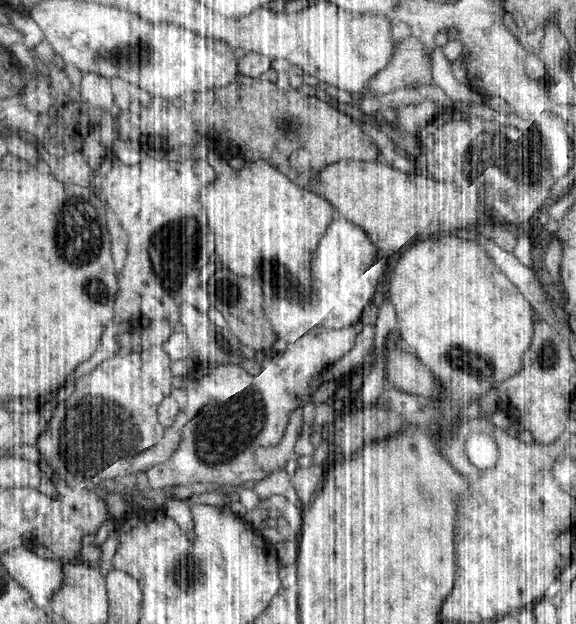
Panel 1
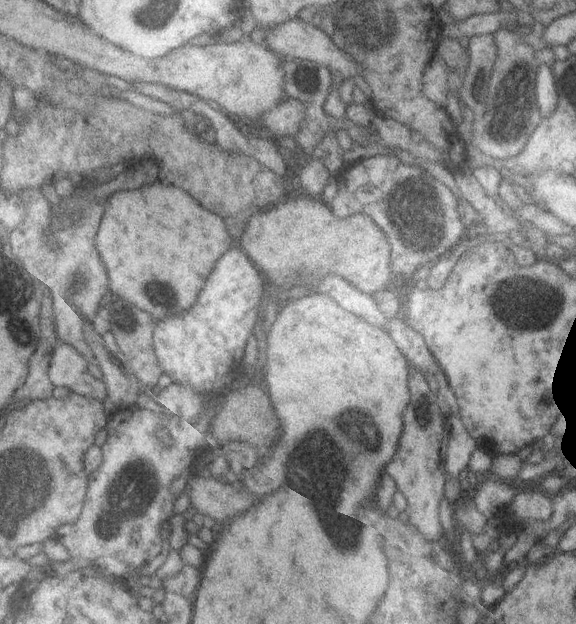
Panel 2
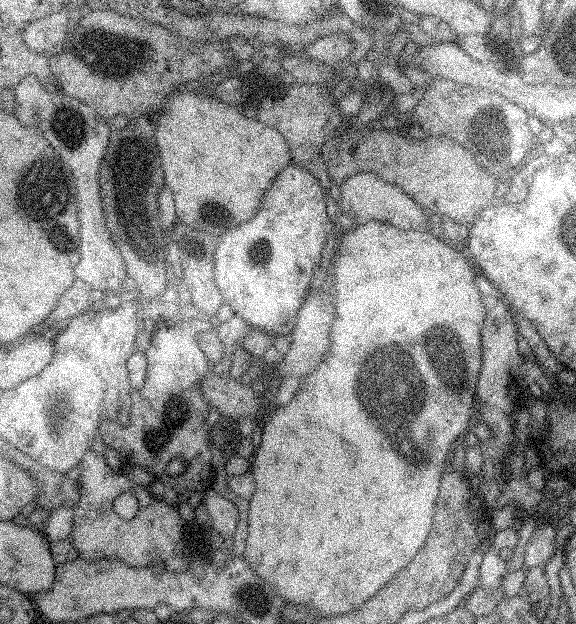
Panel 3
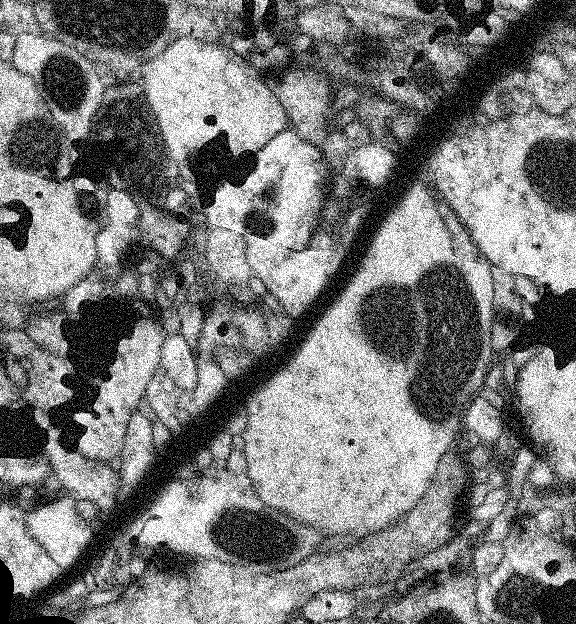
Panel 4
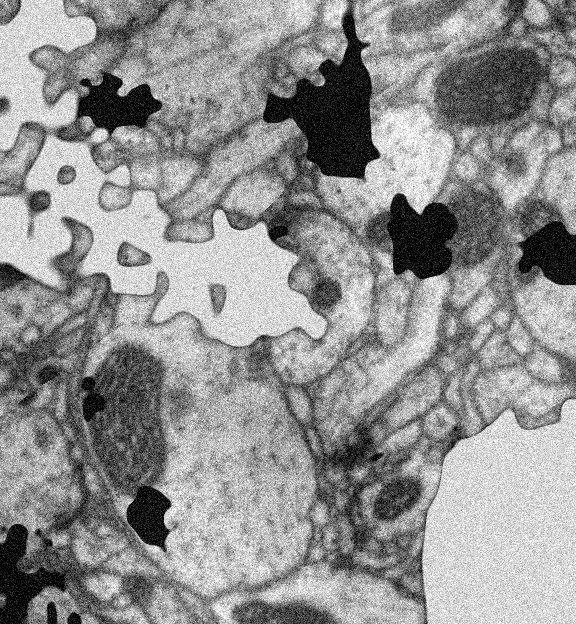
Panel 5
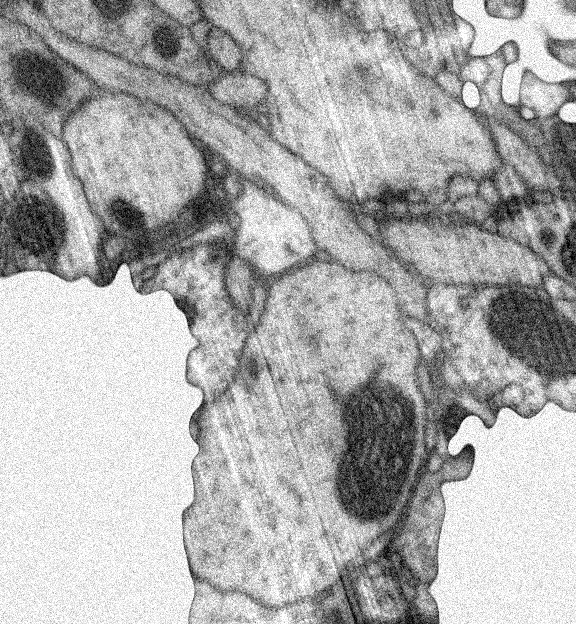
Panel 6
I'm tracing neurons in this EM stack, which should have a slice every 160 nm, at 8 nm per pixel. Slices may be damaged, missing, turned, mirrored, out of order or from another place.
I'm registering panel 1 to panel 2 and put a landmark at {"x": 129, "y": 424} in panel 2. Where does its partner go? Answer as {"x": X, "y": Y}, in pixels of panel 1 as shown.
{"x": 198, "y": 374}

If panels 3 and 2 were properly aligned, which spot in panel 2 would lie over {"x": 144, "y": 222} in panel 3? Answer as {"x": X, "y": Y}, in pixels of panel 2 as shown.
{"x": 67, "y": 292}

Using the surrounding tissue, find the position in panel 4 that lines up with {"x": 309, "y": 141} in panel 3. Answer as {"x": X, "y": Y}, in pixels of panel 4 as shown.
{"x": 326, "y": 111}

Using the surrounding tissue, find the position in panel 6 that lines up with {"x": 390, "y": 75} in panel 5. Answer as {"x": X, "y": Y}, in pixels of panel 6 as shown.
{"x": 175, "y": 103}

